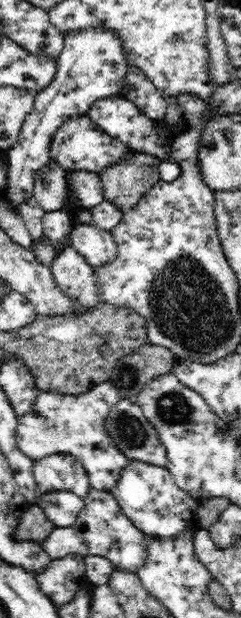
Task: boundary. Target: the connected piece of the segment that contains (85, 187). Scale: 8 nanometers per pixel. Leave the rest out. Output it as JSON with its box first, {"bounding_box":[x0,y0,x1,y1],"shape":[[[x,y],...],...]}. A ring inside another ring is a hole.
{"bounding_box":[67,169,105,208],"shape":[[[72,169],[67,171],[67,179],[70,180],[71,191],[79,200],[81,208],[94,208],[105,201],[101,176],[98,172]]]}

